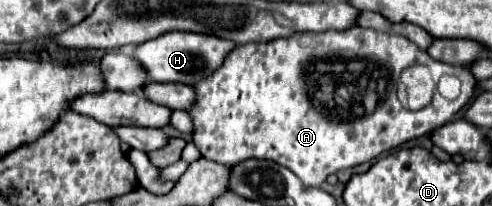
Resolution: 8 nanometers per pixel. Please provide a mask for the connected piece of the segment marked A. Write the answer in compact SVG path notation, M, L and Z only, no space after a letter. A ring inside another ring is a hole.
M360 26L350 32L296 32L296 36L290 36L288 40L280 38L234 48L226 62L212 76L208 76L208 80L194 86L196 108L190 112L194 120L194 144L200 148L202 156L212 162L232 168L250 158L270 160L292 170L304 186L318 188L338 170L370 162L390 148L426 136L444 126L472 100L474 86L476 78L468 68L438 62L400 34L376 32ZM408 64L428 64L436 89L442 77L456 76L462 82L460 96L446 100L436 94L428 108L408 112L396 98L396 80Z

